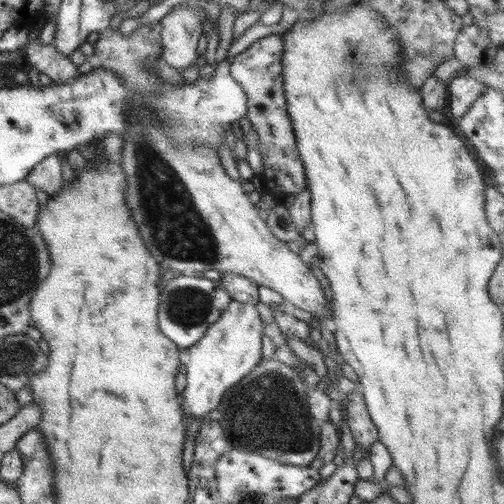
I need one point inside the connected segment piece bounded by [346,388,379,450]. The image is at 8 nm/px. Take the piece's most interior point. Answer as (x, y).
(364, 431)

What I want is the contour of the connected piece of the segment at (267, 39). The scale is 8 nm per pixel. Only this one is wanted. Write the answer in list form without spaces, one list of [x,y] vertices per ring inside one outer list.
[[[268,35],[258,39],[244,52],[230,58],[230,72],[242,87],[247,99],[246,118],[252,122],[259,138],[264,171],[264,188],[277,193],[279,198],[288,194],[296,198],[302,190],[306,190],[307,179],[305,166],[297,149],[296,135],[286,108],[282,70],[282,40],[278,35]]]

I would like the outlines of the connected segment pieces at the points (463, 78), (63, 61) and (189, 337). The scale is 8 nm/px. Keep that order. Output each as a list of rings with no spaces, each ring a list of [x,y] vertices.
[[[466,74],[451,78],[448,83],[450,97],[450,114],[457,119],[466,114],[466,111],[485,93],[487,86]]]
[[[38,37],[25,49],[25,64],[49,76],[55,84],[74,82],[81,74],[77,60],[60,54],[51,44],[42,45]]]
[[[181,274],[161,286],[158,305],[158,327],[178,348],[189,349],[196,344],[230,304],[230,293],[219,281]]]

